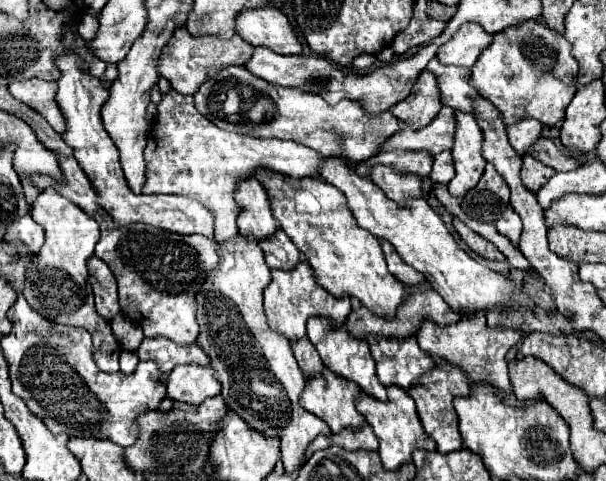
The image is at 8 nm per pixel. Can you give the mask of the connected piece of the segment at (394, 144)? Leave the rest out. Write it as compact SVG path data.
M442 108L438 116L422 130L412 130L408 124L402 124L402 132L394 134L390 140L382 144L382 150L428 150L430 154L438 154L444 150L452 150L454 142L454 110Z

